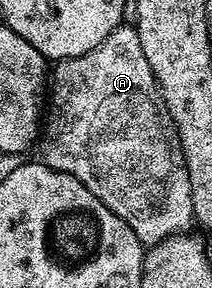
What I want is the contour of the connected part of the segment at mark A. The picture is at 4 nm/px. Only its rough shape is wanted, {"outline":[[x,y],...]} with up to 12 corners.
{"outline":[[136,26],[52,64],[40,162],[142,245],[194,226]]}

